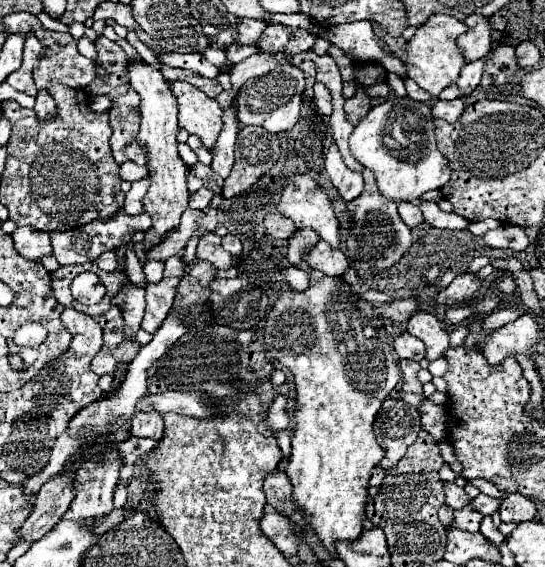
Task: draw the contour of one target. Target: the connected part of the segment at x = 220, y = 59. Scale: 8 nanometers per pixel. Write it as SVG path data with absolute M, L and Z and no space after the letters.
M212 46L201 51L201 54L204 55L210 63L215 65L220 72L223 66L226 66L228 61L225 52L222 49L213 48Z

